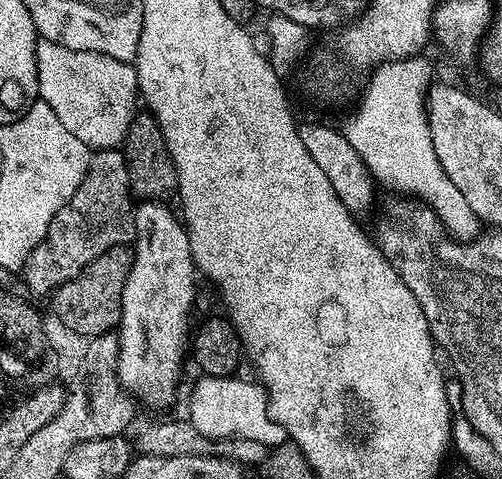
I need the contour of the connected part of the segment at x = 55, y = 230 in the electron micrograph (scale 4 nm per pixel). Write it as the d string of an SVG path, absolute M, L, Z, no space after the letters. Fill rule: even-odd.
M118 148L92 152L91 162L85 171L85 179L81 179L81 187L77 187L73 199L69 199L69 203L65 207L61 207L61 211L57 215L53 215L45 239L37 247L33 247L31 254L22 262L23 281L27 284L29 292L50 295L55 292L57 287L76 277L85 267L89 267L89 263L93 263L93 259L105 255L105 251L118 245L130 246L134 239L133 194L123 154Z

